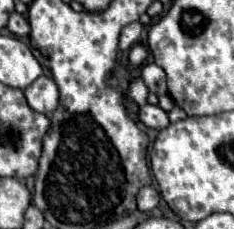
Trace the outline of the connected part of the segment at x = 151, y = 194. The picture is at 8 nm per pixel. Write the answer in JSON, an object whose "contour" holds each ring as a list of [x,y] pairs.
{"contour":[[[142,187],[138,191],[136,199],[138,199],[138,209],[140,211],[152,211],[160,203],[160,193],[156,191],[156,187]]]}

